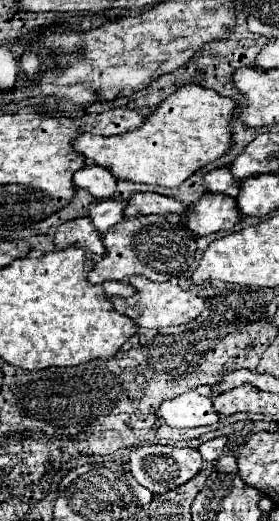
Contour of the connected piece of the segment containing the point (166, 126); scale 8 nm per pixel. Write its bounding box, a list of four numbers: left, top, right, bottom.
[74,85,234,187]

